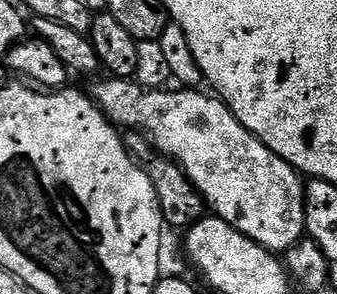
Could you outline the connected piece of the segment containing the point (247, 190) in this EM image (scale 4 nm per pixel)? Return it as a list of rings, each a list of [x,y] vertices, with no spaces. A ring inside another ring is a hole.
[[[109,77],[107,81],[98,83],[90,90],[91,97],[101,112],[117,128],[125,131],[144,130],[145,136],[156,145],[155,153],[175,162],[183,170],[215,217],[226,220],[226,224],[230,224],[262,248],[273,252],[287,252],[294,243],[305,237],[305,183],[301,175],[292,169],[290,163],[257,140],[219,97],[211,93],[199,94],[201,91],[196,88],[152,90],[147,94],[142,87],[135,86],[137,83],[132,80]]]

